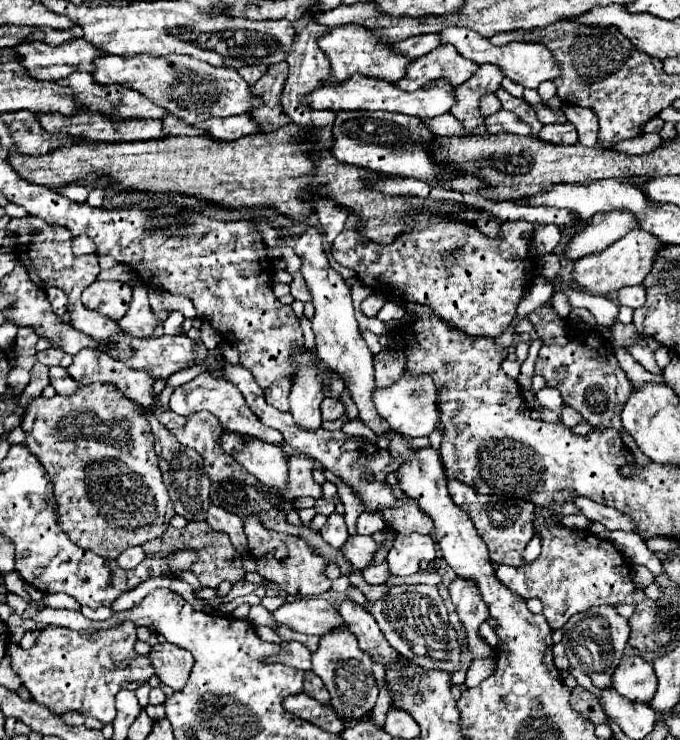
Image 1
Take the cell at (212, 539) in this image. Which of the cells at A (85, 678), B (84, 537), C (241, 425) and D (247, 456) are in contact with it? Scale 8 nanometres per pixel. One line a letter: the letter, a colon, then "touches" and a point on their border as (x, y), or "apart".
A: apart
B: touches (156, 538)
C: apart
D: apart

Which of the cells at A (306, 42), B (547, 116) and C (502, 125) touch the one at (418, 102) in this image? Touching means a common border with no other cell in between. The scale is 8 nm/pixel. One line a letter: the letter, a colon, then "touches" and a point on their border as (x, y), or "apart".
A: touches (313, 108)
B: apart
C: apart

